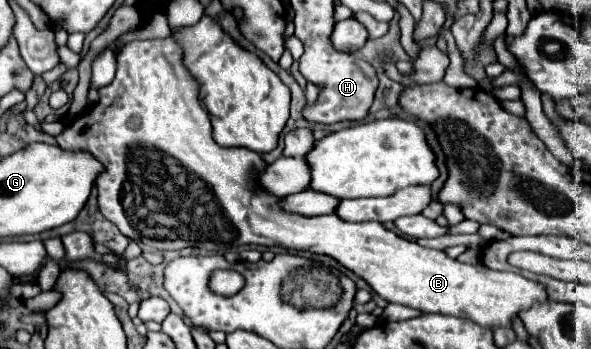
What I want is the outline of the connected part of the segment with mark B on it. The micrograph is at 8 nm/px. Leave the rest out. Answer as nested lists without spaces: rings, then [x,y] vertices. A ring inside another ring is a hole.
[[[169,34],[167,38],[163,38],[163,40],[137,40],[137,42],[131,42],[131,44],[127,44],[127,46],[123,46],[121,50],[119,50],[119,54],[117,54],[117,74],[115,74],[115,80],[111,82],[111,84],[107,84],[107,86],[103,86],[103,88],[99,88],[97,90],[99,92],[99,100],[91,106],[91,108],[87,108],[87,112],[85,114],[79,114],[71,124],[67,124],[65,126],[65,130],[61,132],[61,134],[57,134],[55,136],[55,140],[57,140],[57,144],[61,146],[61,148],[65,148],[65,150],[87,150],[87,152],[91,152],[99,162],[103,162],[103,166],[105,166],[105,172],[97,178],[97,192],[99,192],[99,210],[101,210],[101,214],[103,216],[107,216],[107,220],[111,220],[127,238],[131,238],[131,240],[135,240],[135,242],[143,242],[143,244],[147,244],[147,246],[151,246],[151,248],[155,248],[155,250],[179,250],[179,248],[187,248],[187,246],[197,246],[197,248],[207,248],[209,252],[223,252],[223,250],[229,250],[229,248],[235,248],[235,246],[243,246],[243,244],[255,244],[255,246],[267,246],[267,248],[271,248],[271,246],[281,246],[281,248],[287,248],[287,250],[297,250],[297,252],[313,252],[313,254],[325,254],[325,256],[331,256],[331,258],[335,258],[337,262],[341,262],[341,266],[345,266],[347,270],[351,270],[353,274],[357,274],[359,278],[363,278],[381,298],[385,298],[387,302],[395,302],[395,304],[403,304],[403,306],[409,306],[409,308],[417,308],[417,310],[421,310],[421,312],[439,312],[439,314],[451,314],[451,316],[457,316],[457,314],[461,314],[461,316],[465,316],[465,318],[469,318],[469,320],[473,320],[473,322],[477,322],[477,324],[481,324],[481,326],[487,326],[487,328],[495,328],[495,326],[511,326],[511,318],[513,316],[517,316],[523,308],[529,308],[535,300],[547,300],[547,294],[543,292],[543,286],[541,284],[535,284],[533,280],[527,280],[527,278],[523,278],[521,274],[515,274],[515,272],[497,272],[497,270],[489,270],[487,266],[483,266],[483,264],[475,264],[475,266],[471,266],[471,264],[461,264],[459,260],[453,260],[453,258],[449,258],[445,252],[441,252],[441,250],[433,250],[433,248],[423,248],[423,246],[419,246],[417,242],[411,242],[411,240],[405,240],[405,238],[401,238],[401,236],[397,236],[395,232],[389,232],[389,230],[385,230],[379,222],[343,222],[337,214],[327,214],[327,216],[313,216],[313,218],[309,218],[309,216],[301,216],[301,214],[297,214],[297,212],[289,212],[289,210],[285,210],[285,208],[281,208],[281,200],[283,198],[279,198],[279,196],[271,196],[269,192],[265,192],[261,186],[259,186],[259,172],[261,172],[261,166],[265,164],[265,168],[267,168],[267,162],[261,158],[261,154],[257,154],[257,152],[253,152],[253,150],[247,150],[247,148],[223,148],[223,146],[219,146],[215,140],[213,140],[213,136],[211,136],[211,122],[209,122],[209,114],[203,110],[203,106],[201,106],[201,102],[199,102],[199,84],[197,84],[197,80],[191,76],[191,72],[185,68],[185,64],[183,64],[183,50],[181,50],[181,46],[177,44],[177,40]]]

